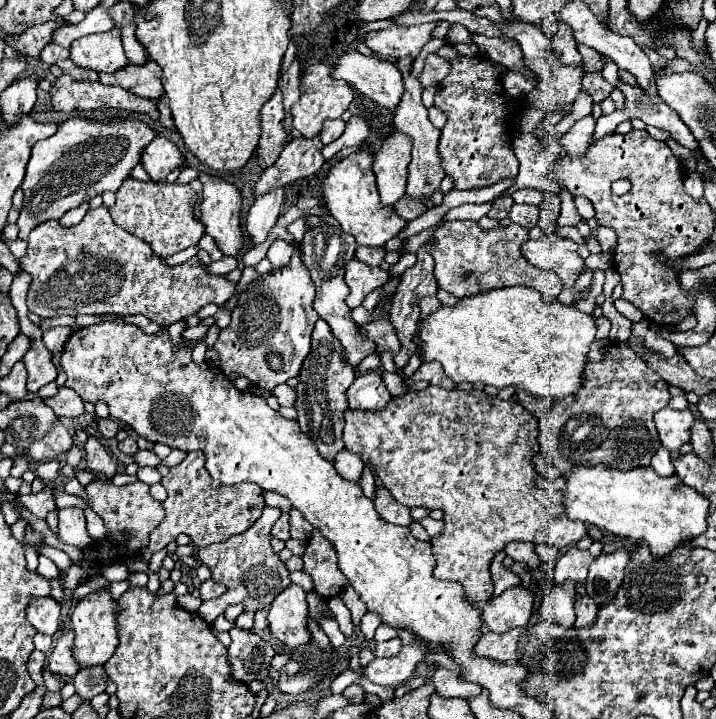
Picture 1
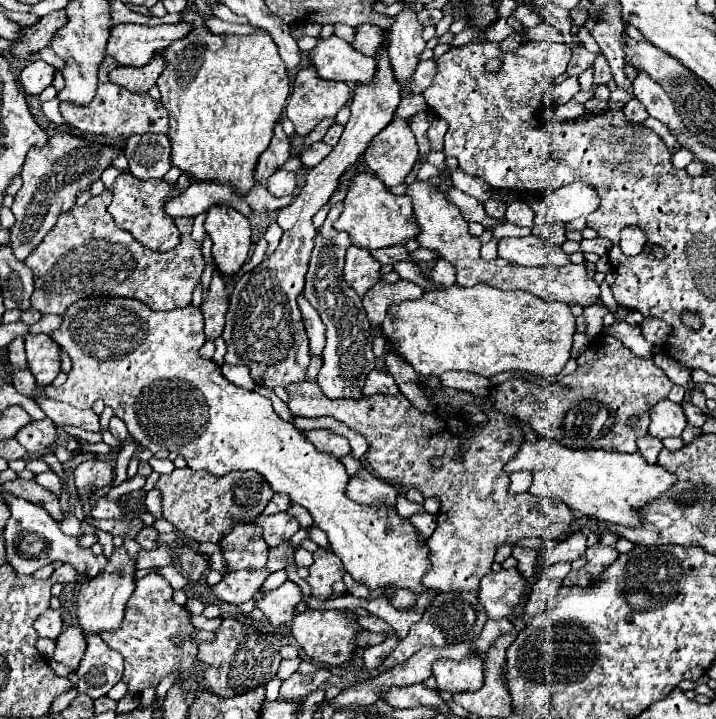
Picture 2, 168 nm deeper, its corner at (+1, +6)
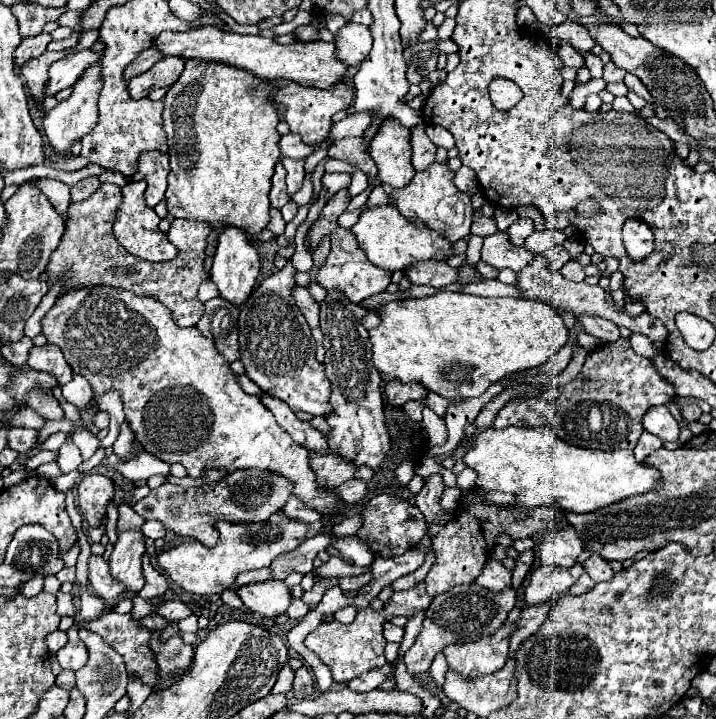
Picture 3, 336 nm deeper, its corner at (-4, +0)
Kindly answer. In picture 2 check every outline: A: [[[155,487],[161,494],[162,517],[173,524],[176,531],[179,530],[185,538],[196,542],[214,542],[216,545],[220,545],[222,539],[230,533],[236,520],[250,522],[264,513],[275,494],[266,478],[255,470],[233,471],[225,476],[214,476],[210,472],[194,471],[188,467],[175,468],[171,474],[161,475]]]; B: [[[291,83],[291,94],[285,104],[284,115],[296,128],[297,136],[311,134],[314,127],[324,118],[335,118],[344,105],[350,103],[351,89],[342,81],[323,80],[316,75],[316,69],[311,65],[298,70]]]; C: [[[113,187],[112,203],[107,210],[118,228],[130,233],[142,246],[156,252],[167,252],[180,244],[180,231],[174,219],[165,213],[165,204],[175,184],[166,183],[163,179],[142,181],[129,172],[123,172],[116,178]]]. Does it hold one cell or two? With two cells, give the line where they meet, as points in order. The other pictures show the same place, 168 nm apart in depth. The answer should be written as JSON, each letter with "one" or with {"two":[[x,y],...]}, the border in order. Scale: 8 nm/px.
{"A":"one","B":"one","C":"one"}

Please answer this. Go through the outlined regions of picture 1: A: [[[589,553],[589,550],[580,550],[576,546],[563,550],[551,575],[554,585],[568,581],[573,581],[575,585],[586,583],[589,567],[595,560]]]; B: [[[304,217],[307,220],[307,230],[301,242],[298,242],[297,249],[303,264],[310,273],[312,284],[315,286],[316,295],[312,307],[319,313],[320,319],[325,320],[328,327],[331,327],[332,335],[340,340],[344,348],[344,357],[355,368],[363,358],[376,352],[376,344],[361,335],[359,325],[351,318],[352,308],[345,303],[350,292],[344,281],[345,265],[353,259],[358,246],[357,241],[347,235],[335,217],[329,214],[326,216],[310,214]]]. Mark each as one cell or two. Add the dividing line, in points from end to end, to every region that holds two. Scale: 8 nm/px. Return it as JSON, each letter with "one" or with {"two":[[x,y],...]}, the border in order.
{"A":"one","B":"one"}

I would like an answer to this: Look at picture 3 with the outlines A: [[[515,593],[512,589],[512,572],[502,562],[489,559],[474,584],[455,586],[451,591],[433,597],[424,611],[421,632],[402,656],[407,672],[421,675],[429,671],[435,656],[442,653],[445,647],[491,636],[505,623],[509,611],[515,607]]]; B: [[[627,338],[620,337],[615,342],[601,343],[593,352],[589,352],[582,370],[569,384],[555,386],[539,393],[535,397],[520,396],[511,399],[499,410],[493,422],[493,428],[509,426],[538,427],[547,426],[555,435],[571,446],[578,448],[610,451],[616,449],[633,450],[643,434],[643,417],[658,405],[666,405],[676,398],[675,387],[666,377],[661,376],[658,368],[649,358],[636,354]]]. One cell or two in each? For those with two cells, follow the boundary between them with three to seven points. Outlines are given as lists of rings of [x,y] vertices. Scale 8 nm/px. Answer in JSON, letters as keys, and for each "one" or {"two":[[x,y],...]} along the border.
{"A":{"two":[[475,583],[495,592],[506,588],[511,589]]},"B":"one"}

